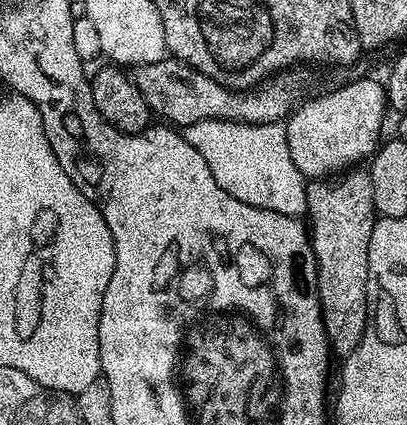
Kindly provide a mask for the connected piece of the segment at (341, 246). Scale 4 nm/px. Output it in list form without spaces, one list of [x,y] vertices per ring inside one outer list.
[[[352,168],[341,174],[344,175],[333,182],[307,183],[306,222],[316,257],[316,291],[320,297],[328,344],[335,353],[337,350],[340,356],[347,356],[355,346],[365,341],[370,326],[370,236],[378,215],[367,169]]]

